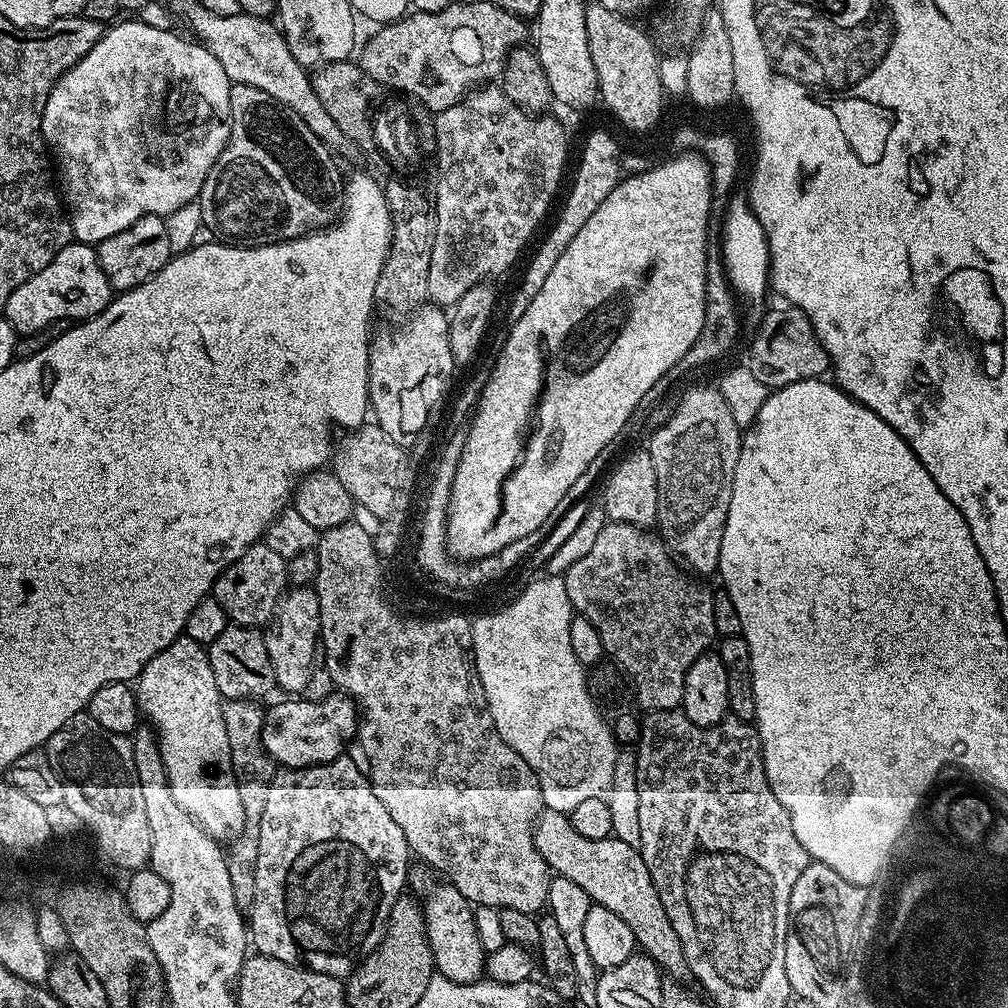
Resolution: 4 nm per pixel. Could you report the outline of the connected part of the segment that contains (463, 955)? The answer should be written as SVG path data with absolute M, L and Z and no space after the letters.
M416 866L409 871L407 887L418 897L424 910L424 929L432 951L435 971L458 984L475 984L485 975L486 953L478 942L473 905L469 904L454 885L438 878L427 866Z

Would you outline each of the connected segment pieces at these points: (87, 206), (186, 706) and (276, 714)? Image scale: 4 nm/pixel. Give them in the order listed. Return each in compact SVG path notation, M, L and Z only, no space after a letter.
M124 18L113 23L105 31L101 40L69 72L63 72L60 75L46 98L46 106L42 110L40 134L44 137L47 151L54 161L55 171L56 168L60 171L58 188L62 193L63 203L66 205L68 223L72 225L73 237L81 244L98 246L106 238L110 238L114 234L126 230L134 222L138 222L138 218L143 216L166 217L174 210L193 203L199 197L214 162L218 162L222 150L228 145L232 129L230 90L233 83L229 80L226 70L222 70L222 62L218 62L218 58L214 58L214 54L210 54L208 48L195 39L183 40L174 33L175 31L172 30L154 30L154 26L146 26L139 18Z
M181 634L174 642L170 642L170 646L166 646L166 650L162 650L162 654L154 654L154 658L146 662L134 681L134 691L141 717L150 725L160 745L160 757L168 776L168 790L174 802L213 840L228 842L233 836L240 835L246 828L244 808L240 805L240 788L232 775L230 744L221 716L222 697L218 686L214 686L214 670L210 670L210 658L205 645Z
M329 694L322 700L284 698L281 704L265 711L260 744L264 755L281 769L308 768L312 764L329 764L339 758L345 751L346 742L351 741L357 732L358 709L347 695Z

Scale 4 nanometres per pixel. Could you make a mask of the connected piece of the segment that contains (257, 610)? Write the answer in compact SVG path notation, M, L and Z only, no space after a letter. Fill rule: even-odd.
M262 542L251 544L217 579L211 595L220 603L233 625L242 628L263 629L271 621L280 597L289 587L288 560L274 554L270 546Z

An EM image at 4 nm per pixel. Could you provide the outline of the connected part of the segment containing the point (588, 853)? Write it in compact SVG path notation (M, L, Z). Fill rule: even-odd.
M543 811L536 820L532 830L534 846L538 854L547 862L549 869L562 878L570 878L586 890L593 904L606 906L630 926L630 934L634 934L639 951L650 957L665 977L676 982L689 979L688 963L684 957L678 936L666 918L666 910L662 900L658 898L658 890L650 878L650 870L641 858L639 851L632 848L624 840L609 838L607 840L591 840L582 838L570 826L567 815L562 812Z

